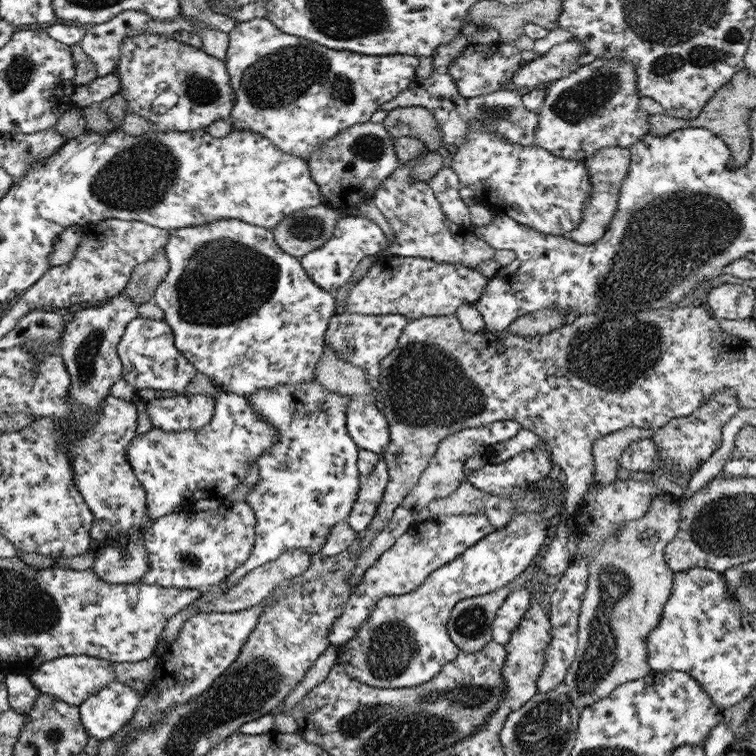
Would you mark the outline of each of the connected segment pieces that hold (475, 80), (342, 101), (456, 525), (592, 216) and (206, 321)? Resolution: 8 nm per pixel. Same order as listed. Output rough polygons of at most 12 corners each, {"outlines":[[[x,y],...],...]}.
{"outlines":[[[502,40],[468,45],[446,72],[460,94],[505,88],[521,51]],[[238,23],[228,121],[304,159],[410,86],[420,57]],[[483,514],[413,521],[366,570],[328,633],[352,640],[494,528]],[[600,148],[584,160],[591,197],[579,227],[580,244],[603,237],[616,212],[630,151]],[[174,229],[153,302],[242,397],[316,379],[334,293],[273,229]]]}

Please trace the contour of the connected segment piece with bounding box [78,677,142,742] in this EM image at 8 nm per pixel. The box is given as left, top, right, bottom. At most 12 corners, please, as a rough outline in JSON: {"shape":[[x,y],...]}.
{"shape":[[114,677],[78,706],[100,742],[132,720],[141,698]]}

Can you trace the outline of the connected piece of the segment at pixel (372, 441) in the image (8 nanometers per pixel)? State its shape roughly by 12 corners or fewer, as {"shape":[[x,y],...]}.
{"shape":[[354,398],[346,428],[356,446],[380,456],[390,442],[387,418]]}

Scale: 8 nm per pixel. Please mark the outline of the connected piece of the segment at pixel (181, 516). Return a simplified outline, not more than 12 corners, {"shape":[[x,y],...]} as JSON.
{"shape":[[245,500],[177,510],[144,534],[140,584],[220,585],[251,555]]}

